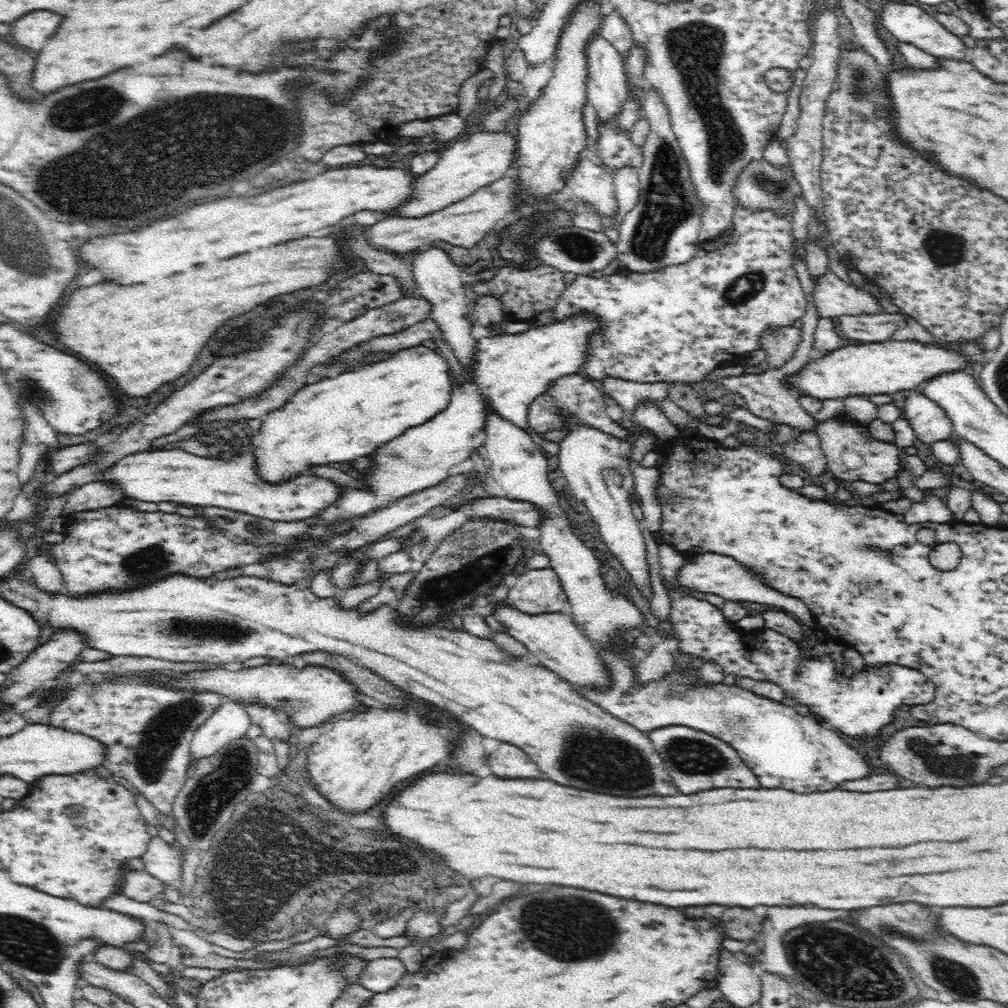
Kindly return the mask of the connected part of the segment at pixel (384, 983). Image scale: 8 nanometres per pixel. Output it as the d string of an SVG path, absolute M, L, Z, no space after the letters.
M398 957L368 960L366 968L360 972L360 984L374 992L388 992L398 986L402 976L406 974L406 966Z

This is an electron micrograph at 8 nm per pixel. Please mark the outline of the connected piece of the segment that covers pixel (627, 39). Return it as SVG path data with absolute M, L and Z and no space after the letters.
M606 6L605 16L602 16L600 35L604 37L616 50L622 59L628 54L628 48L635 43L632 31L626 21L617 14L615 8Z

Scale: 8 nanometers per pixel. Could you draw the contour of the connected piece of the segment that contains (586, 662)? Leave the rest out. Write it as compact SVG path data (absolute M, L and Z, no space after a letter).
M502 602L496 603L494 608L493 614L506 628L506 633L522 642L544 667L566 679L575 688L608 686L608 669L604 668L604 661L596 651L597 646L582 634L570 613L530 615Z

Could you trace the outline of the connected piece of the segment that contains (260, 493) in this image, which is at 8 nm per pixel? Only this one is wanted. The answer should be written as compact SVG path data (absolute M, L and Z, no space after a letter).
M162 449L162 452L138 451L138 454L132 452L132 454L122 455L121 458L118 458L116 464L104 472L104 480L116 482L116 484L110 485L116 485L122 495L123 492L126 492L128 498L144 500L144 502L173 502L192 507L217 506L276 522L298 522L300 518L308 518L308 514L316 514L316 510L321 510L322 506L328 506L328 502L332 502L332 498L336 498L336 482L310 473L296 475L287 481L279 482L279 484L266 484L264 480L260 480L260 477L256 476L256 472L252 472L252 454L250 453L228 455L228 458L210 460L210 458L182 452L182 449Z

